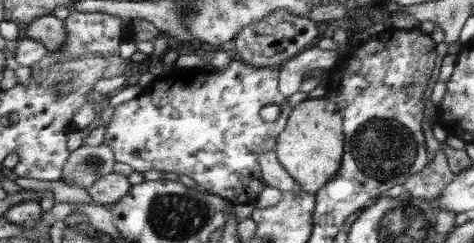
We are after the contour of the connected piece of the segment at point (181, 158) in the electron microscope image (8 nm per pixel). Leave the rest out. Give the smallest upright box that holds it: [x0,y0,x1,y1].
[103,56,294,205]

